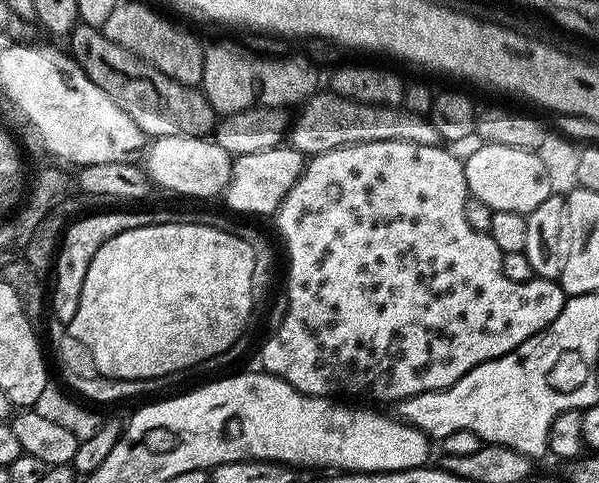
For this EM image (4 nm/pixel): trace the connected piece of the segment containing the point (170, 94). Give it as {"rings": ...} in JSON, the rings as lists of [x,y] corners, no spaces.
{"rings":[[[79,23],[78,27],[68,37],[68,51],[74,60],[84,70],[84,74],[140,130],[146,133],[147,137],[167,136],[168,134],[188,134],[189,136],[209,137],[216,127],[216,113],[214,107],[208,102],[208,98],[197,87],[181,84],[168,74],[160,74],[148,62],[136,58],[124,46],[116,46],[116,42],[109,40],[101,30]]]}

